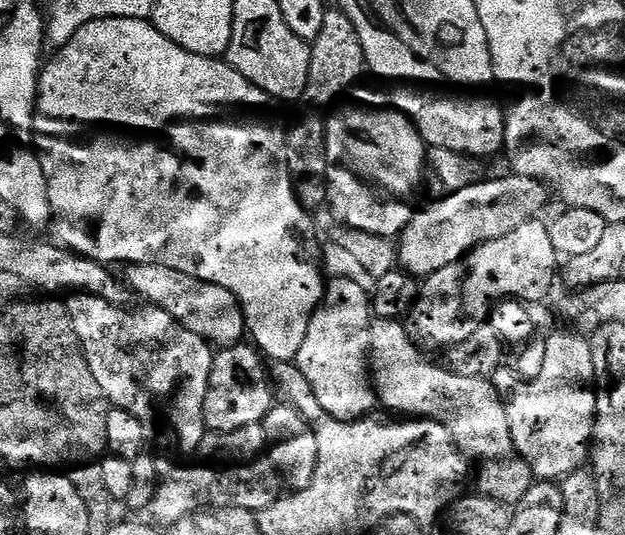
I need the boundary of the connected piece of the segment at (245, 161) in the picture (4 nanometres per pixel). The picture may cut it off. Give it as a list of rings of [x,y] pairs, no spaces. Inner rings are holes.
[[[113,17],[84,23],[84,27],[80,27],[80,31],[76,31],[76,35],[72,35],[72,39],[68,39],[68,43],[55,53],[58,54],[51,61],[49,58],[41,70],[34,114],[36,152],[46,176],[52,230],[59,237],[55,238],[71,253],[87,257],[90,261],[163,265],[172,267],[172,271],[184,271],[184,275],[192,275],[204,283],[232,291],[242,308],[249,340],[271,362],[296,362],[300,371],[304,371],[304,379],[308,379],[308,387],[312,387],[312,395],[316,395],[316,403],[320,403],[328,415],[341,421],[356,421],[373,414],[376,394],[370,376],[372,297],[359,284],[340,278],[329,282],[330,286],[322,297],[324,269],[320,264],[320,242],[314,238],[311,214],[294,193],[294,181],[286,166],[286,130],[281,124],[278,126],[277,119],[270,114],[272,98],[260,91],[260,87],[248,83],[248,79],[244,79],[244,75],[226,64],[225,60],[184,51],[184,47],[172,43],[172,39],[160,35],[153,20],[144,17]]]

